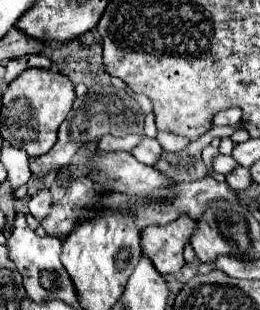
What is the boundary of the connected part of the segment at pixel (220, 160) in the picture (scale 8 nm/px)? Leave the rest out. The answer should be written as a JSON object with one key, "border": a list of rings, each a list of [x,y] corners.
{"border":[[[217,155],[213,159],[213,169],[221,175],[227,175],[231,169],[237,169],[239,163],[233,159],[233,157],[227,157],[227,155]]]}

